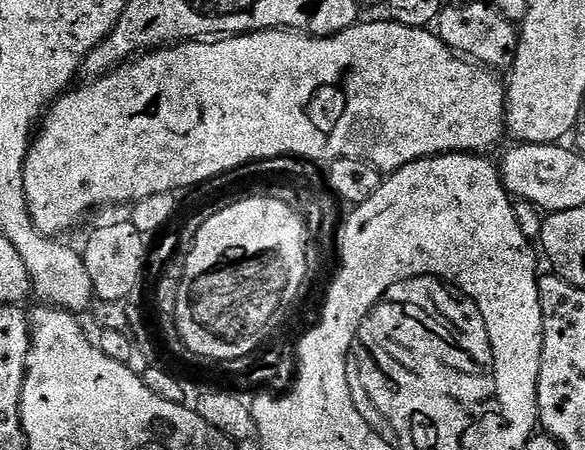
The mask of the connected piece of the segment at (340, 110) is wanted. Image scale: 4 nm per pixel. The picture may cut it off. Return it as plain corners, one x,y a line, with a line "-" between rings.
389,18
374,20
371,24
359,22
337,32
335,36
312,36
285,28
269,28
259,32
239,32
237,36
199,38
159,46
127,60
117,68
111,68
97,78
87,79
83,88
67,90
51,103
41,121
42,129
40,124
24,162
24,194
28,198
28,210
32,214
32,222
43,236
57,237
62,234
58,232
68,231
85,212
93,208
102,208
105,204
126,204
129,200
147,200
156,194
174,194
177,188
194,188
241,164
253,165
260,160
273,160
275,156
293,156
306,162
356,158
376,166
383,174
389,174
417,160
443,156
445,152
486,154
493,144
500,143
502,136
507,135
506,84
493,75
497,76
489,67
475,66
469,59
452,51
433,31
395,24

